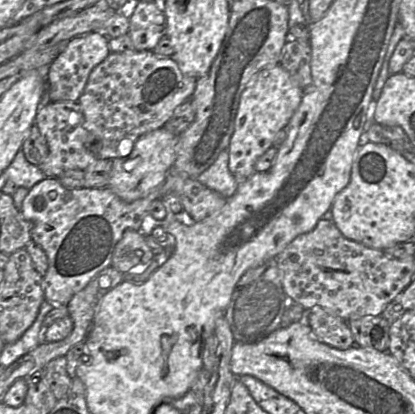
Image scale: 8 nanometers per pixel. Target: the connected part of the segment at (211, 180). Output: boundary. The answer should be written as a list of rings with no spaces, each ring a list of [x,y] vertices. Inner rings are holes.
[[[224,150],[208,169],[196,177],[200,183],[226,199],[232,197],[238,189],[238,182],[230,172],[228,162],[229,153]]]

